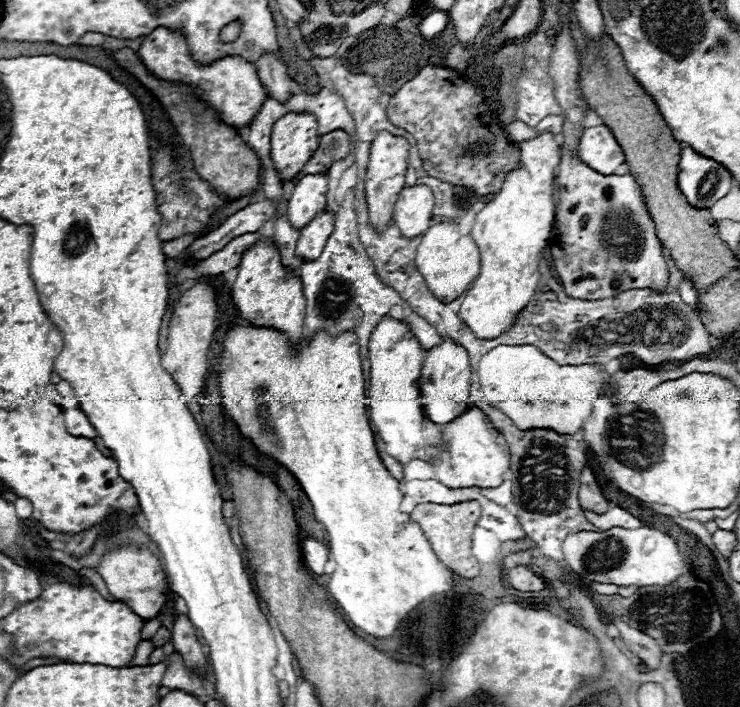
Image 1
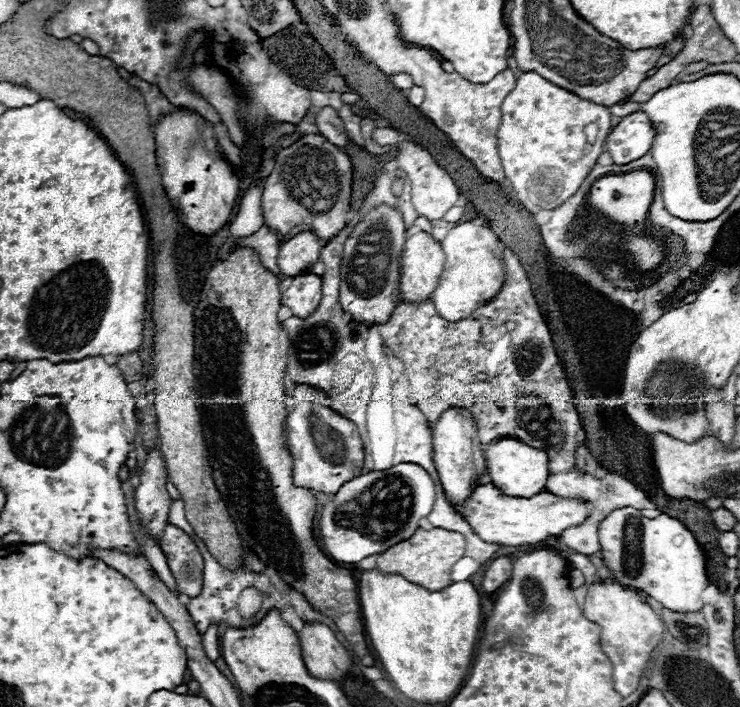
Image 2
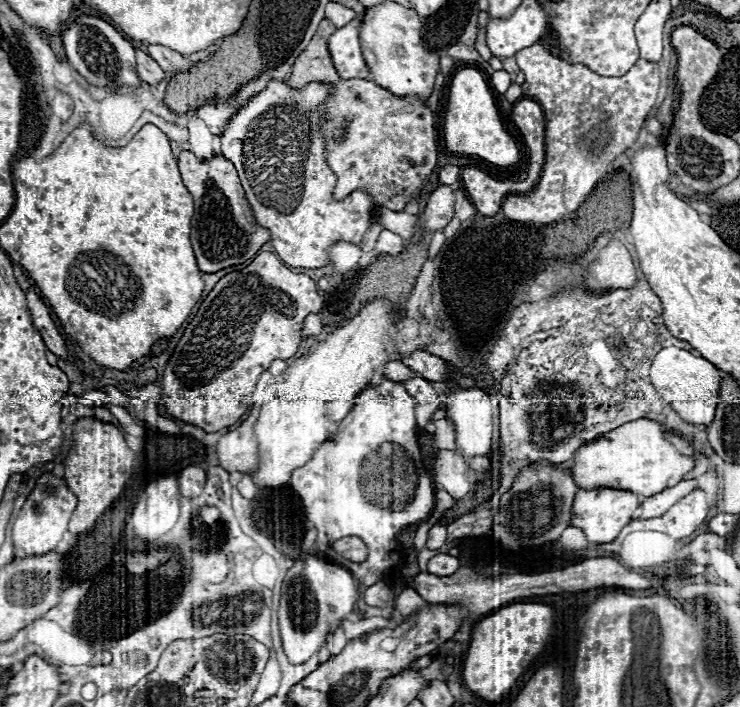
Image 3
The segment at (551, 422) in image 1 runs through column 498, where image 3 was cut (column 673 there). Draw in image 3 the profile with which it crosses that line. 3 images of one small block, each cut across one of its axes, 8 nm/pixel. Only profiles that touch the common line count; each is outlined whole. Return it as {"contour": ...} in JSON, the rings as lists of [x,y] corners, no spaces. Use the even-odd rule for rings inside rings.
{"contour":[[[668,346],[656,354],[650,366],[650,380],[660,398],[676,410],[684,422],[692,426],[708,426],[712,422],[720,388],[720,370],[712,362],[690,350]]]}

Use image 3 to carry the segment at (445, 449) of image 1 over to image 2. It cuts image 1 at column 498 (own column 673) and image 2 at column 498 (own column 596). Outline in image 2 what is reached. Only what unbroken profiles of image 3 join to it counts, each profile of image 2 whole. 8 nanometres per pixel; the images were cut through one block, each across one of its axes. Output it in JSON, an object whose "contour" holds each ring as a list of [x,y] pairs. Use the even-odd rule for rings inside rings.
{"contour":[[[500,438],[486,444],[484,458],[490,482],[508,496],[534,496],[546,486],[550,474],[546,452],[538,452],[538,448],[530,448],[528,444],[522,444],[516,438]]]}

